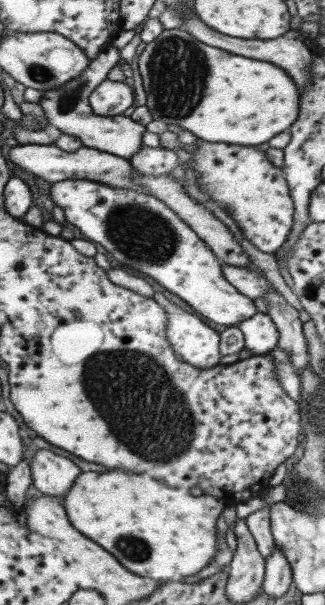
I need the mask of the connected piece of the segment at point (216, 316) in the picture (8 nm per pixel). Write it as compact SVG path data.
M85 179L52 182L49 195L53 205L62 209L65 224L80 231L85 240L102 246L113 266L148 275L186 302L200 318L228 327L257 312L252 301L224 279L208 247L154 196Z

